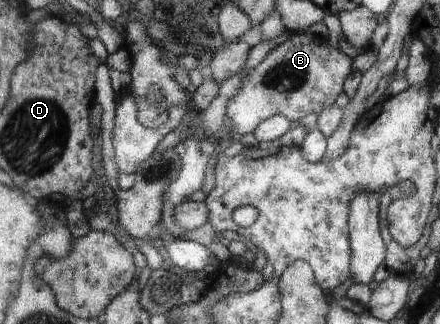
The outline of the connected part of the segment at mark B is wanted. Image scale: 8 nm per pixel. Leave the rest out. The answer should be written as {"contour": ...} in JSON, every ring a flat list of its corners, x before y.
{"contour":[[293,32,243,81,239,95,228,103,227,121,232,121,240,134,253,134,263,121,276,115,284,115,294,123,311,112,321,115,325,109,333,107,339,93,343,93,345,79,355,70,353,58,336,45,331,47,325,39]]}

